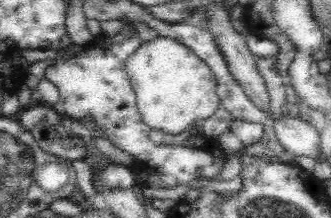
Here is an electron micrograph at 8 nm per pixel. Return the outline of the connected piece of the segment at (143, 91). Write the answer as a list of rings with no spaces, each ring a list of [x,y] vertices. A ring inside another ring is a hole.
[[[158,35],[152,40],[142,41],[142,46],[126,60],[125,70],[131,79],[136,94],[138,113],[142,121],[150,128],[163,130],[168,134],[180,135],[184,130],[200,126],[219,108],[216,95],[216,78],[212,70],[188,46],[174,37]]]

